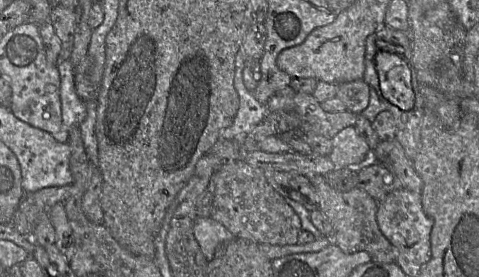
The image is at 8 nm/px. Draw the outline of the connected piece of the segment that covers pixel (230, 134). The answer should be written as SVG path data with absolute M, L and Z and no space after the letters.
M241 46L236 55L234 76L234 86L239 95L239 109L232 125L222 131L221 138L241 139L247 136L268 113L267 106L259 102L244 84L242 72L247 57Z

